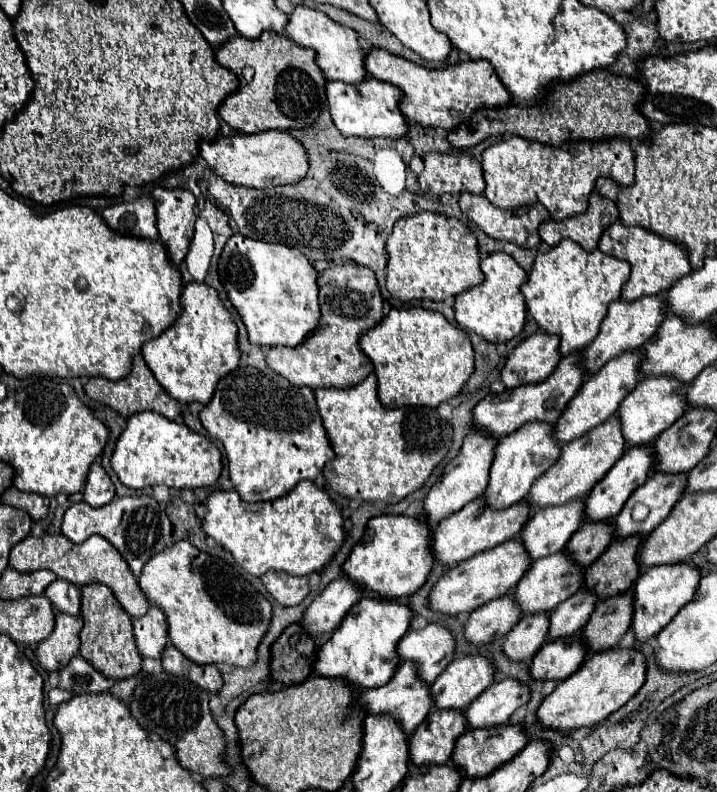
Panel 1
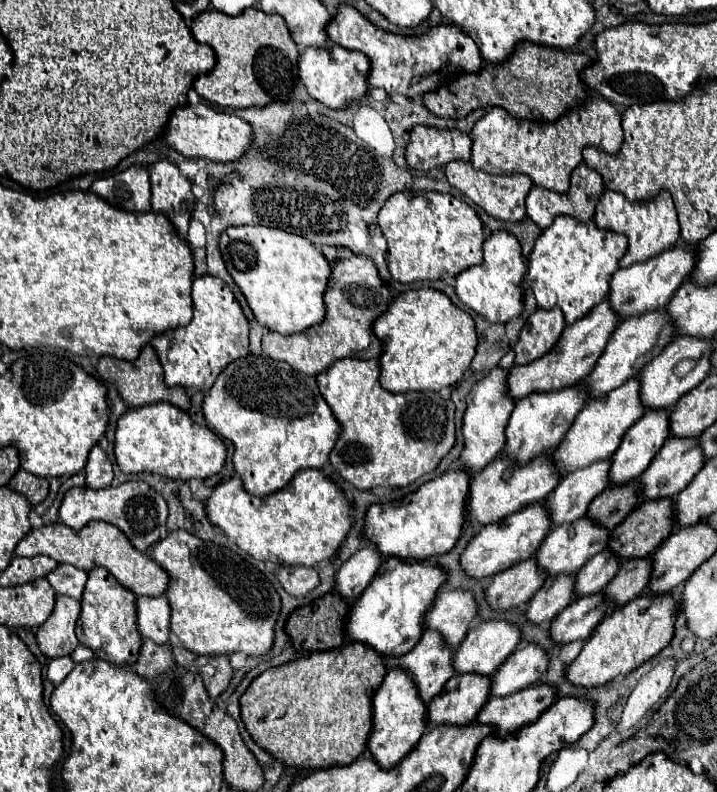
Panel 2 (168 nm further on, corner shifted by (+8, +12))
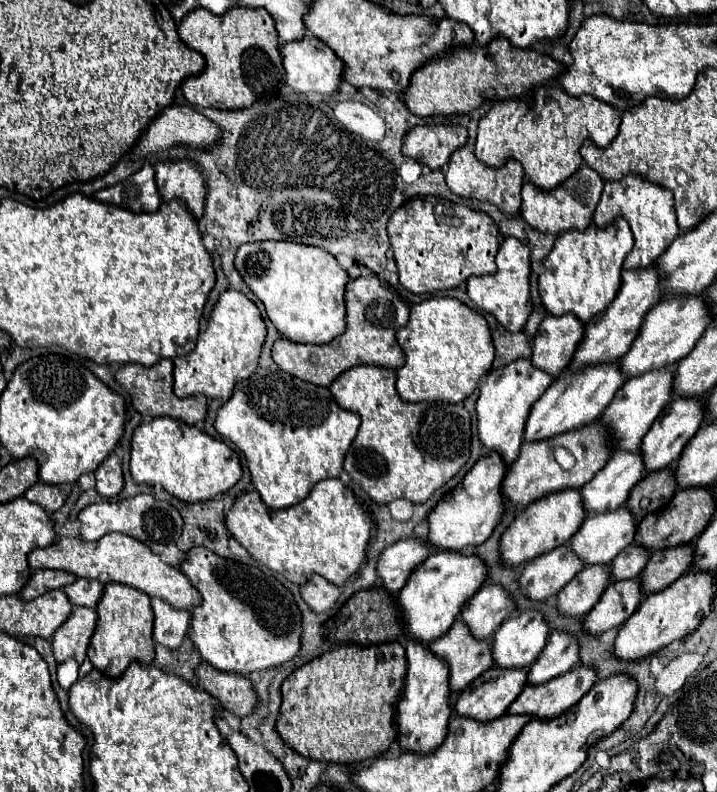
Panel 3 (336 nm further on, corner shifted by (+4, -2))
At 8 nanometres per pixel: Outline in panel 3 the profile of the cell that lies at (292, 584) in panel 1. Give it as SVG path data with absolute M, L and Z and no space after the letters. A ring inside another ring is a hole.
M317 574L317 576L311 576L307 586L301 586L301 596L313 612L327 612L337 604L341 590Z

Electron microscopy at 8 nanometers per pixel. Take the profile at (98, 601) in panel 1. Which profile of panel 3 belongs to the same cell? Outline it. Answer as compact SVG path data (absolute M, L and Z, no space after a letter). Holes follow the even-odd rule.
M107 584L101 602L97 604L97 628L89 644L89 660L91 664L107 674L123 674L131 660L139 660L141 664L151 664L155 658L155 642L153 642L153 608L151 598L123 584Z

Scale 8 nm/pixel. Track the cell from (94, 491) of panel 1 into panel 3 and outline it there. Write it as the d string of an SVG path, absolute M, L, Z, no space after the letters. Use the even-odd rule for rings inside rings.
M111 454L97 470L97 492L105 498L113 498L123 490L123 470L121 470L121 460Z

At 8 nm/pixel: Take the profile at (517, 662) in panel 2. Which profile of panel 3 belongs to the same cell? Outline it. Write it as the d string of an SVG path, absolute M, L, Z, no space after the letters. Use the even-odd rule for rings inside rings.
M555 630L555 632L551 632L551 636L549 636L543 652L535 660L535 664L529 668L527 684L543 684L547 680L553 680L553 678L569 672L577 664L579 664L577 638L571 632Z

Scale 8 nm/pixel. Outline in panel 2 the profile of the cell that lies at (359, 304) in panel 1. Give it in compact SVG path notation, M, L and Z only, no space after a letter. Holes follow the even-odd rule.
M347 256L337 258L331 266L331 276L325 290L325 320L303 332L281 336L277 332L267 332L263 336L263 352L275 360L291 364L295 370L317 376L325 372L331 364L343 358L379 358L381 342L371 334L371 324L379 318L391 302L391 294L379 278L377 266L367 256Z

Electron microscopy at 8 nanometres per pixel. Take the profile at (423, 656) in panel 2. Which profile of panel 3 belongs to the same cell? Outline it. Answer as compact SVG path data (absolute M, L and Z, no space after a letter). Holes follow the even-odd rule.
M455 620L451 630L435 638L429 648L449 662L449 682L455 694L493 666L491 642L475 638L463 620Z

